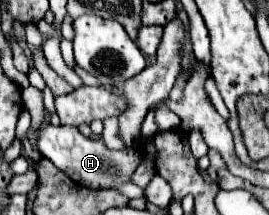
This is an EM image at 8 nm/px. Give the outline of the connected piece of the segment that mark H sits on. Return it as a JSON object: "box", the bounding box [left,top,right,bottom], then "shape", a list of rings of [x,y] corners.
{"box":[36,122,142,188],"shape":[[[44,122],[42,128],[38,130],[36,148],[56,168],[60,168],[72,180],[76,180],[78,184],[84,184],[88,188],[116,188],[116,184],[130,180],[130,174],[142,162],[140,152],[134,148],[126,148],[126,150],[118,150],[118,152],[108,150],[104,146],[104,142],[82,136],[76,126],[54,126],[50,122]]]}

